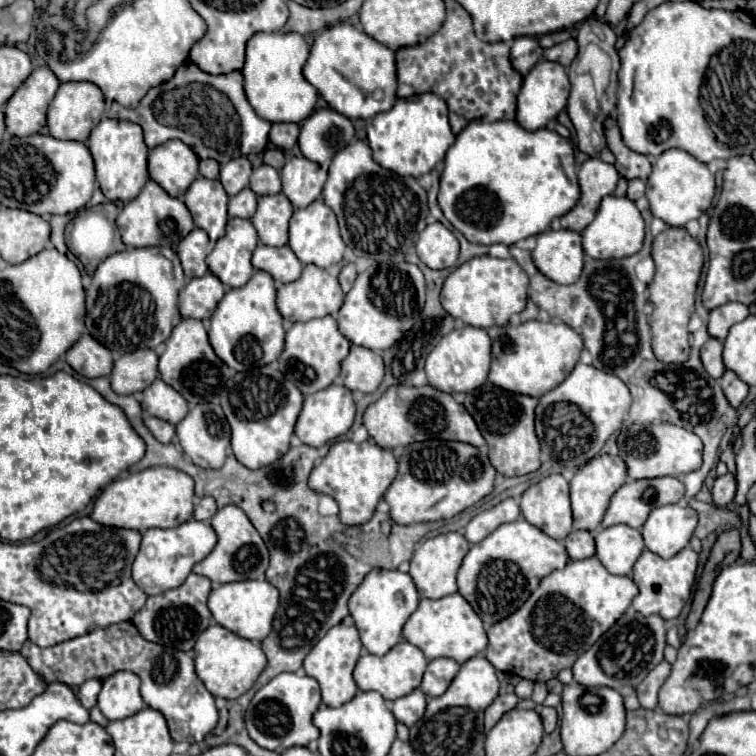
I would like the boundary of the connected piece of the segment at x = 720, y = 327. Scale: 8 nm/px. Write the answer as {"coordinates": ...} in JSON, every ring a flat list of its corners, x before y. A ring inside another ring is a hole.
{"coordinates":[[726,303,726,305,720,305,716,309,710,311,710,317,708,317,708,333,720,341,726,339,730,327,734,323,740,323,744,321,746,317,750,315,748,307,742,305,742,303]]}

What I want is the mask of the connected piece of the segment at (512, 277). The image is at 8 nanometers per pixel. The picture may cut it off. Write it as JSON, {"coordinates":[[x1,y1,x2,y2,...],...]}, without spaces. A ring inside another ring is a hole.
{"coordinates":[[490,255,474,257,452,271,442,287,442,307,454,317,472,327,488,329,508,323,510,315,526,307,528,275,514,259,496,259]]}

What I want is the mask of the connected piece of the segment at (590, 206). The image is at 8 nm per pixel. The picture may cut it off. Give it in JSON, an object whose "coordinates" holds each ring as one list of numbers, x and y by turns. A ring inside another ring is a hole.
{"coordinates":[[598,157,582,163,580,171,578,171,582,197,576,203,576,207,560,219,560,225,564,229,574,229,580,233,594,219,602,197,614,193,618,179,620,179,620,175,618,175,616,167,610,163,604,163]]}

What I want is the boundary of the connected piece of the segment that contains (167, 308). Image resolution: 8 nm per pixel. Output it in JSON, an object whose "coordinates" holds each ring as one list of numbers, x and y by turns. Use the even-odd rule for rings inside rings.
{"coordinates":[[172,247,126,249,106,257,86,289,86,329,112,353,156,349,170,337,172,319,178,313,178,293,186,279]]}

